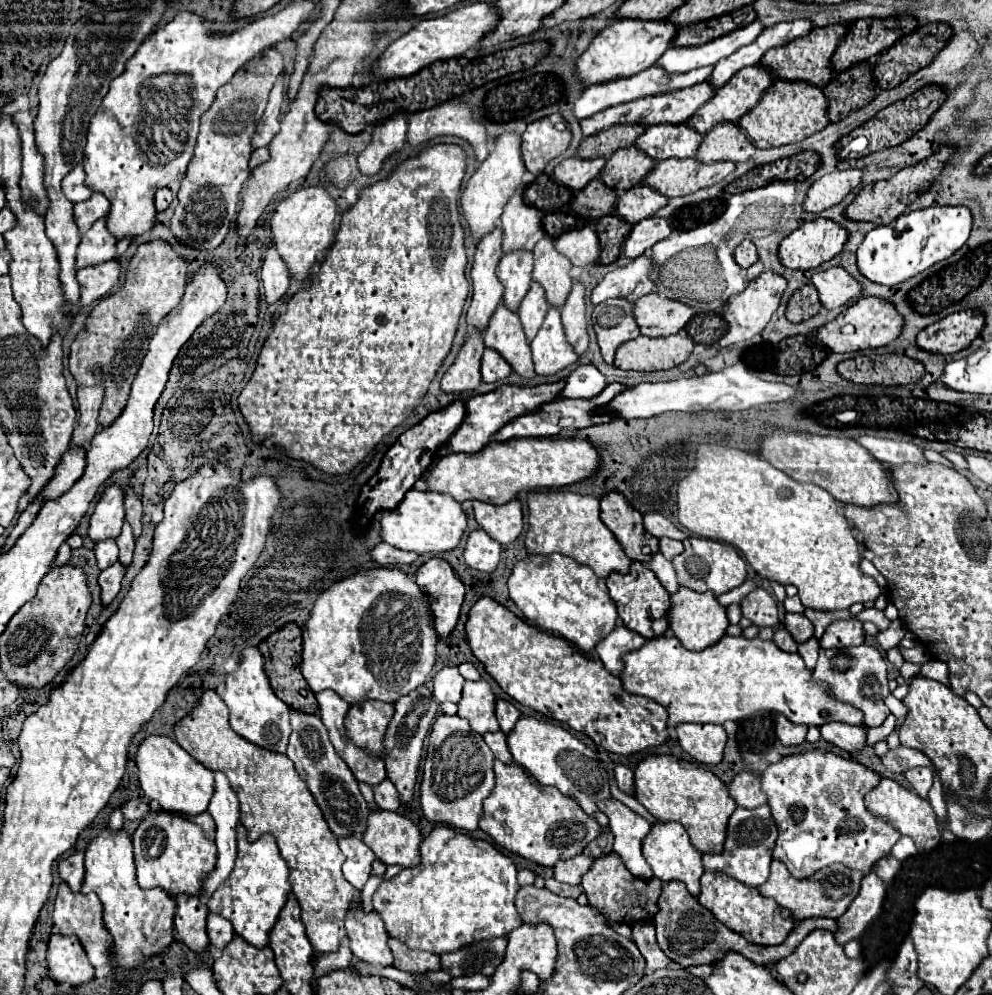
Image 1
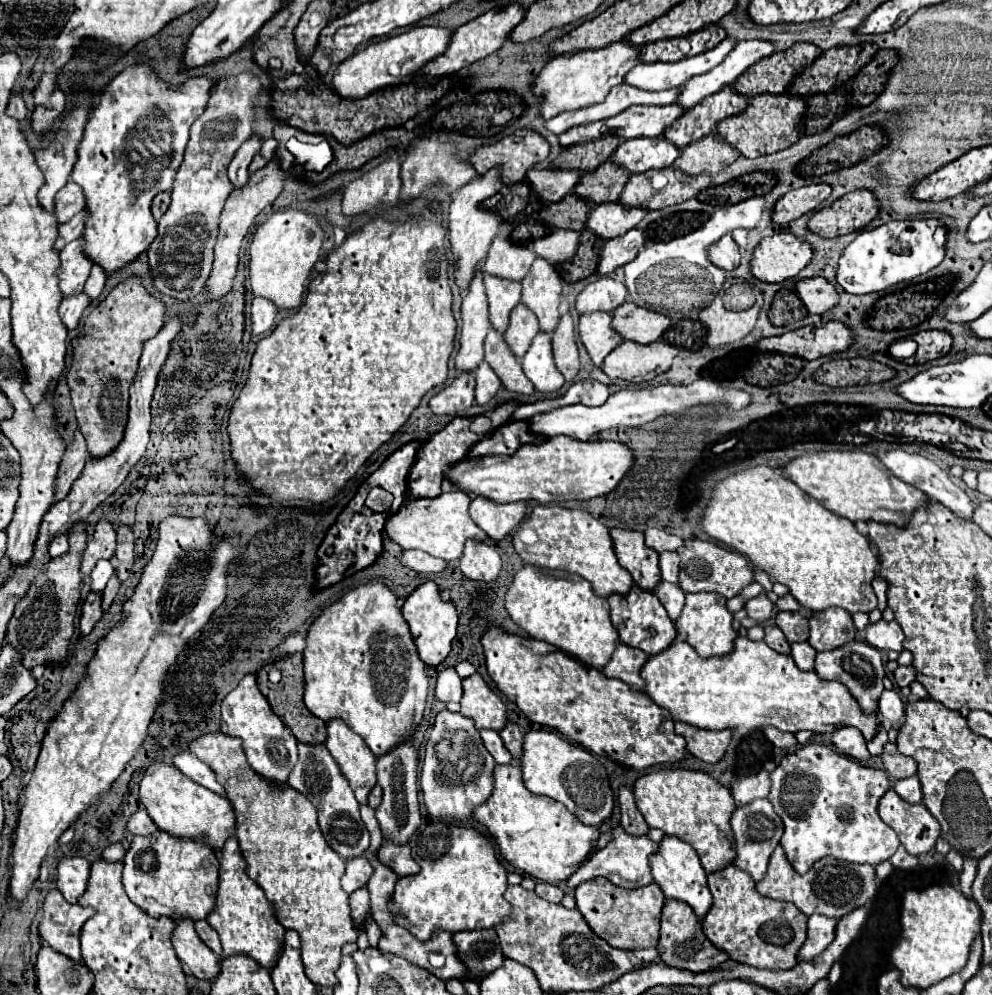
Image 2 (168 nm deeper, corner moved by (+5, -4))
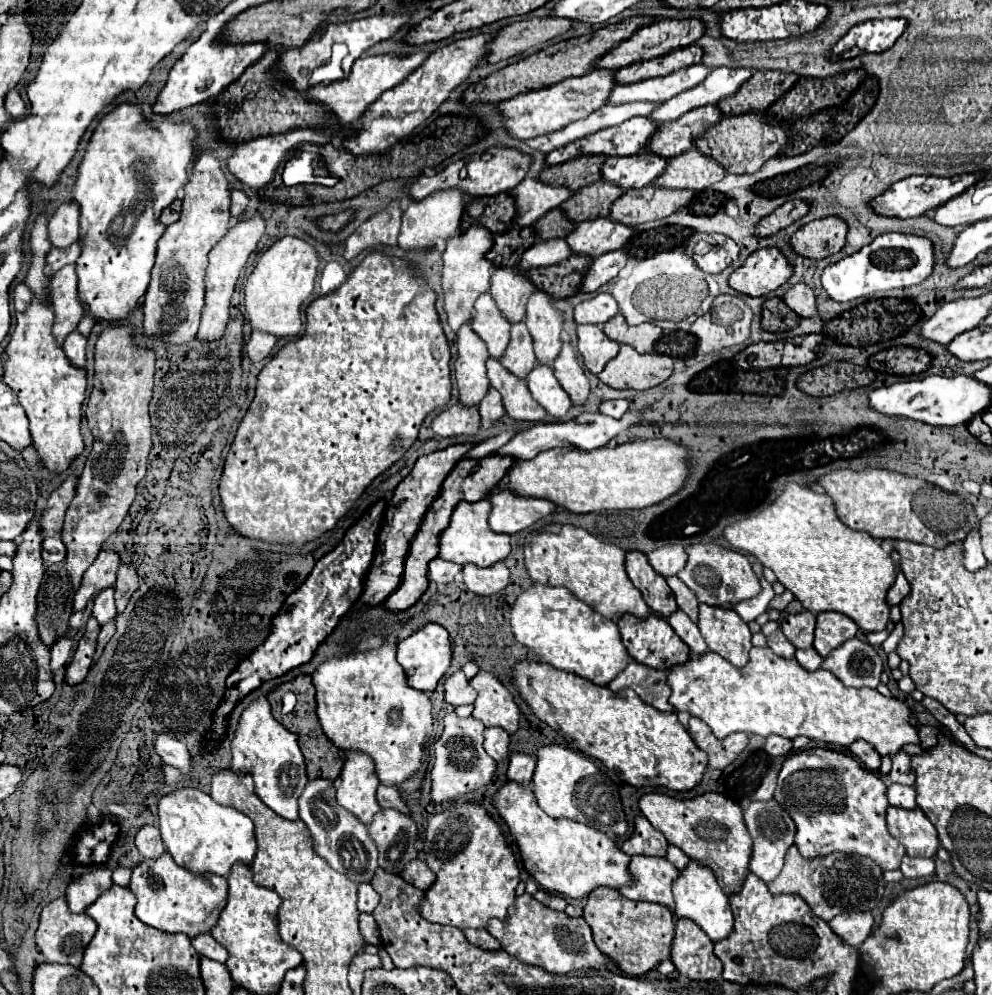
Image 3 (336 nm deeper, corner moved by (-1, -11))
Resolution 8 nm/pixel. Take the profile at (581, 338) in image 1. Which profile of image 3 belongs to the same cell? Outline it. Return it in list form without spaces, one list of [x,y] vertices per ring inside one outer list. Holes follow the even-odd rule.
[[[570,342],[562,344],[562,350],[558,354],[558,358],[552,364],[554,374],[560,382],[560,386],[568,392],[572,404],[584,404],[584,400],[588,398],[590,386],[588,386],[588,378],[584,374],[584,370],[578,364],[574,346]]]

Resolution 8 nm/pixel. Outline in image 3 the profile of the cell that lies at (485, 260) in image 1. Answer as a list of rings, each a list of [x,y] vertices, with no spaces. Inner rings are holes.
[[[470,322],[464,324],[464,328],[458,332],[458,360],[454,364],[462,404],[478,404],[486,396],[490,388],[486,360],[488,348],[484,340],[472,332]]]

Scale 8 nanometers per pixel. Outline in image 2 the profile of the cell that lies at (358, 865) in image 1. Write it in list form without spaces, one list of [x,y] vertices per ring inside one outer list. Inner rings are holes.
[[[356,857],[356,861],[346,861],[346,873],[342,877],[342,889],[346,893],[352,893],[360,887],[364,887],[370,879],[370,863],[366,861],[366,857]]]

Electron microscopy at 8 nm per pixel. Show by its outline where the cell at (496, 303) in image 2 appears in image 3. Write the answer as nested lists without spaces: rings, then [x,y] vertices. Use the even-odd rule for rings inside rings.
[[[486,292],[476,300],[476,314],[472,318],[472,330],[488,344],[488,352],[492,358],[500,358],[510,342],[510,324],[500,316],[496,308],[496,300]]]

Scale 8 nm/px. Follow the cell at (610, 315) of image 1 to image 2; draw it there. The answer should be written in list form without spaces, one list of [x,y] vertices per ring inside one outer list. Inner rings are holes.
[[[604,311],[580,315],[580,323],[578,323],[580,341],[584,343],[596,367],[600,367],[604,357],[622,343],[622,337],[614,333],[614,329],[610,327],[610,321],[612,321],[612,315]]]

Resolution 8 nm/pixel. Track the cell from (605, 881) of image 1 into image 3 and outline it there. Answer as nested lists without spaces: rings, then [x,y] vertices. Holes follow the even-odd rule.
[[[596,888],[588,894],[582,916],[592,928],[596,946],[608,958],[616,960],[626,974],[646,974],[658,962],[670,958],[670,944],[674,938],[674,914],[670,908],[662,908],[652,902],[628,900],[614,888]]]

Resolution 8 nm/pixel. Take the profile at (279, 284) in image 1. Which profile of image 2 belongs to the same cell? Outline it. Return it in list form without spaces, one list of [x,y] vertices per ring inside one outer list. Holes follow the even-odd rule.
[[[256,297],[252,301],[252,337],[260,337],[266,335],[276,319],[276,309],[274,305],[270,305],[270,301],[262,301],[260,297]]]

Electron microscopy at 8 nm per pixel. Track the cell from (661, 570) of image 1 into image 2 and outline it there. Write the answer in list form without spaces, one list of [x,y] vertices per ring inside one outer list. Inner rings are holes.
[[[660,581],[658,589],[654,591],[654,595],[660,599],[660,603],[664,605],[668,617],[672,621],[676,621],[680,617],[680,611],[684,607],[684,591],[680,587],[674,587],[666,581]]]

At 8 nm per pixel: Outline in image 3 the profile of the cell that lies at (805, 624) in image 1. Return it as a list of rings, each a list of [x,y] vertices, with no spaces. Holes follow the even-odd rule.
[[[802,610],[798,614],[788,614],[780,622],[780,630],[796,648],[810,648],[814,640],[814,624],[816,616],[808,610]]]

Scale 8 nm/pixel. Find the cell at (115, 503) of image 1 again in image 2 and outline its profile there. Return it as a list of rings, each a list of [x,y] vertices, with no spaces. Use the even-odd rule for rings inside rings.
[[[100,521],[96,525],[94,537],[88,541],[88,547],[84,551],[82,557],[82,575],[90,575],[90,571],[94,569],[94,565],[100,559],[112,559],[114,557],[114,549],[116,549],[116,531],[108,521]]]

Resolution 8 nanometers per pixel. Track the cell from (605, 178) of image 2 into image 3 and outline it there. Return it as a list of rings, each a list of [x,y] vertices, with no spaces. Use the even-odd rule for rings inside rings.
[[[598,180],[590,186],[580,188],[580,192],[574,192],[564,204],[562,210],[568,214],[570,220],[574,222],[584,222],[584,220],[592,220],[592,218],[600,218],[600,216],[610,216],[610,204],[622,196],[622,188],[606,182],[606,180]]]

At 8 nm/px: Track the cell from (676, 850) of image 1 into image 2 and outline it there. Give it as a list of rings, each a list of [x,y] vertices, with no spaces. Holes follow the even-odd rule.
[[[666,835],[664,841],[660,843],[658,853],[654,857],[650,857],[650,865],[652,865],[654,881],[660,885],[660,889],[664,891],[664,895],[668,899],[688,903],[698,919],[706,917],[706,913],[712,907],[712,893],[706,885],[706,871],[700,865],[700,857],[698,857],[698,853],[694,853],[694,849],[690,845],[686,845],[684,841],[678,841],[678,837]]]

